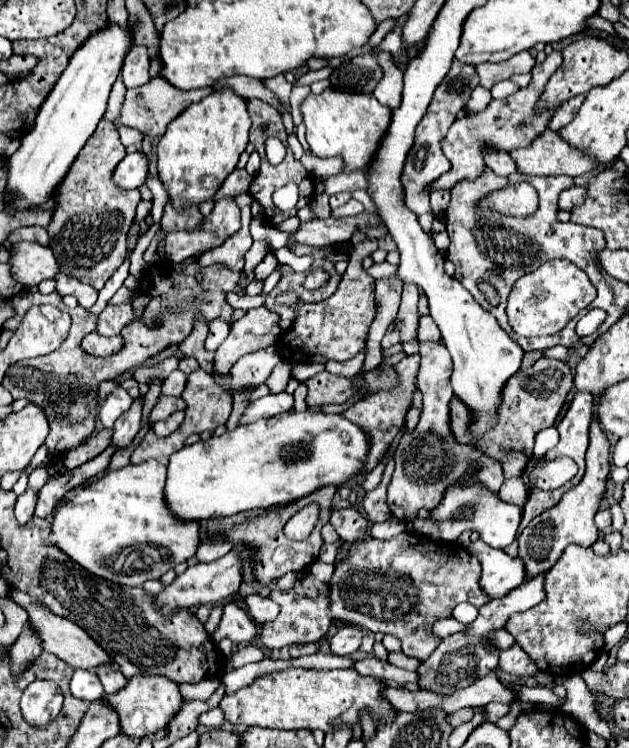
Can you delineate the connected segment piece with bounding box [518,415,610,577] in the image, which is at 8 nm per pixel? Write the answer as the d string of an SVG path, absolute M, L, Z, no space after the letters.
M594 415L592 425L590 425L590 447L586 451L586 473L584 473L582 481L576 487L568 489L552 509L534 517L518 537L518 541L520 541L520 553L518 555L526 563L526 575L528 577L550 571L568 543L578 543L582 547L590 547L598 539L594 515L598 513L600 501L606 493L608 473L610 473L610 441L608 441L604 429L600 427L598 417Z

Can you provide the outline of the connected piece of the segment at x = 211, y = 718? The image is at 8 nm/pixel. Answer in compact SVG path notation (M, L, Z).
M219 707L213 708L210 711L203 713L198 718L199 725L205 725L212 728L219 727L224 722L224 713Z

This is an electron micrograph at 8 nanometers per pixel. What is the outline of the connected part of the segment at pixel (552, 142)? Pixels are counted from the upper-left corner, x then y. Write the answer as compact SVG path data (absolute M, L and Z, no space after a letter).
M546 129L532 147L510 151L518 171L526 175L570 175L578 177L594 171L600 163L586 151L572 147L558 133Z

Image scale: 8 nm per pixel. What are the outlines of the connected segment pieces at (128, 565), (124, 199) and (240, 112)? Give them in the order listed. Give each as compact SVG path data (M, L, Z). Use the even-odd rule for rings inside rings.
M154 459L102 475L70 497L72 501L66 499L56 507L48 543L56 543L94 575L120 585L140 587L148 579L162 577L170 567L196 557L202 545L200 521L182 521L170 511L164 499L166 477L166 467Z
M102 119L76 157L76 163L72 163L64 183L60 183L56 215L52 215L52 223L48 225L48 233L52 235L50 247L62 265L60 271L72 279L90 283L94 289L102 289L108 277L122 265L126 257L126 233L140 203L138 189L118 189L112 181L114 169L125 156L126 148L118 131ZM100 207L108 215L100 215Z
M226 87L204 97L202 101L190 105L188 109L182 111L180 117L176 117L168 125L168 131L162 135L162 139L158 143L158 175L160 175L160 181L164 183L170 203L174 205L176 211L182 211L184 207L200 205L204 201L214 199L216 191L222 187L228 173L232 173L242 151L248 145L248 129L250 129L250 117L246 111L246 101L242 97L238 97L232 89L226 89Z

